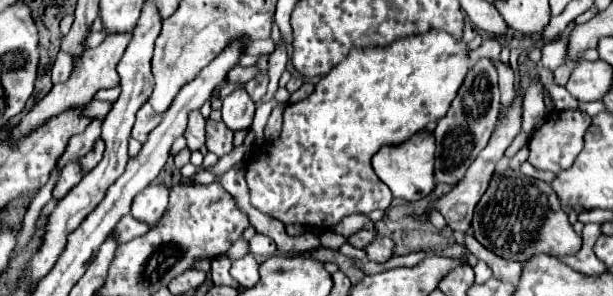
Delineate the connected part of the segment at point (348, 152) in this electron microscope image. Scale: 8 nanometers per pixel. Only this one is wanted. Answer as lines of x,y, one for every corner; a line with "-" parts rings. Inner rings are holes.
429,31
425,35
411,35
411,37
405,37
405,39
397,39
397,43
391,43
387,47
367,47
367,49
355,49
351,51
351,55
339,63
339,67
335,67
335,71
331,71
329,75
321,77
315,91
299,101
299,103
293,103
285,109
285,123
283,123
283,131
281,135
271,141
269,147
261,147
263,153
255,153
253,155
253,161
247,163
245,167
245,179
247,179
247,185
249,185
249,191
251,191
251,205
259,211
263,211
265,215
271,215
275,219
279,219
283,225
289,225
289,223
297,223
297,225
303,225
303,227
309,227
309,229
317,229
317,231
327,231
327,229
333,229
343,217
347,215
353,215
353,213
371,213
375,209
387,209
393,195
391,191
381,183
381,179
373,173
373,167
371,167
371,157
385,145
393,147
393,145
401,145
405,143
409,137
413,137
417,131
425,129
425,125
429,121
439,121
451,101
455,99
457,95
457,89
459,85
463,83
465,75
469,71
469,57
467,57
467,47
463,41
455,41
451,35
443,33
443,31

